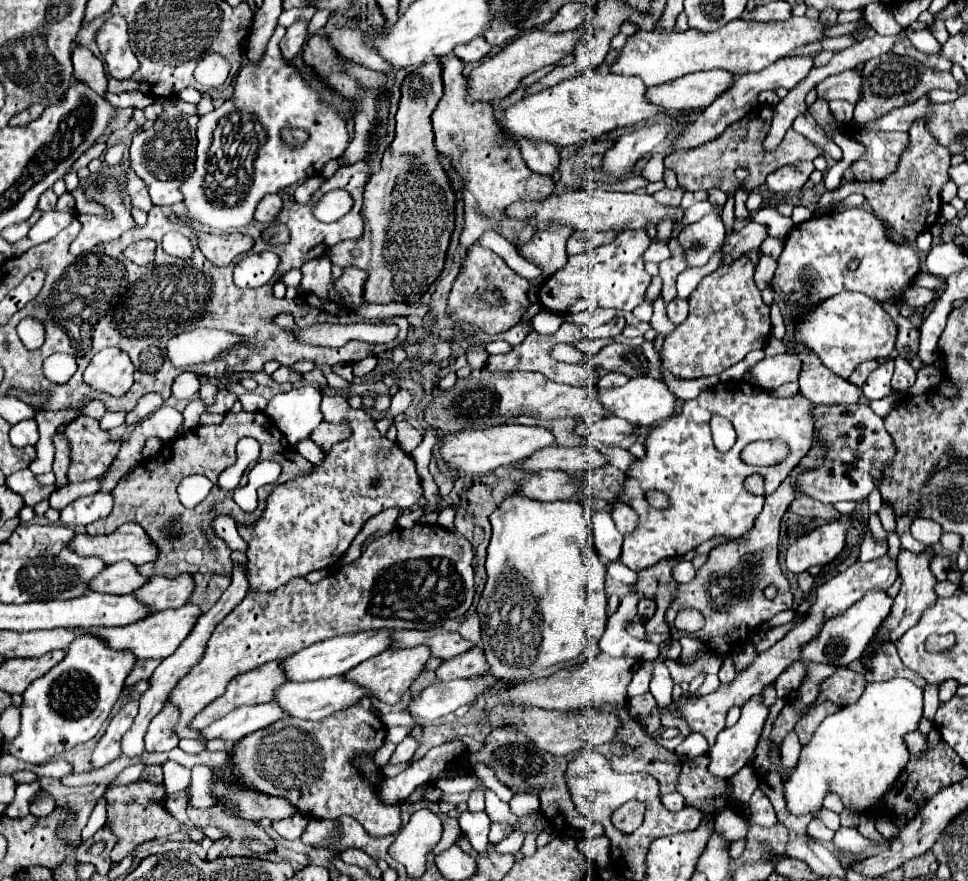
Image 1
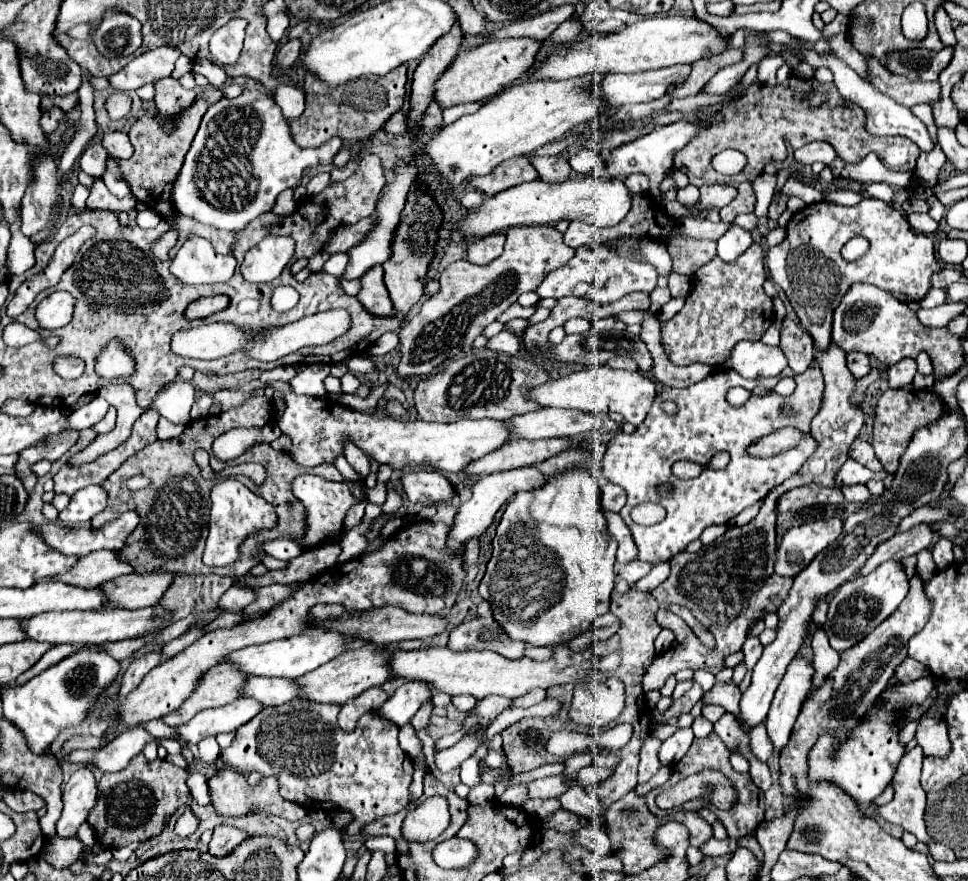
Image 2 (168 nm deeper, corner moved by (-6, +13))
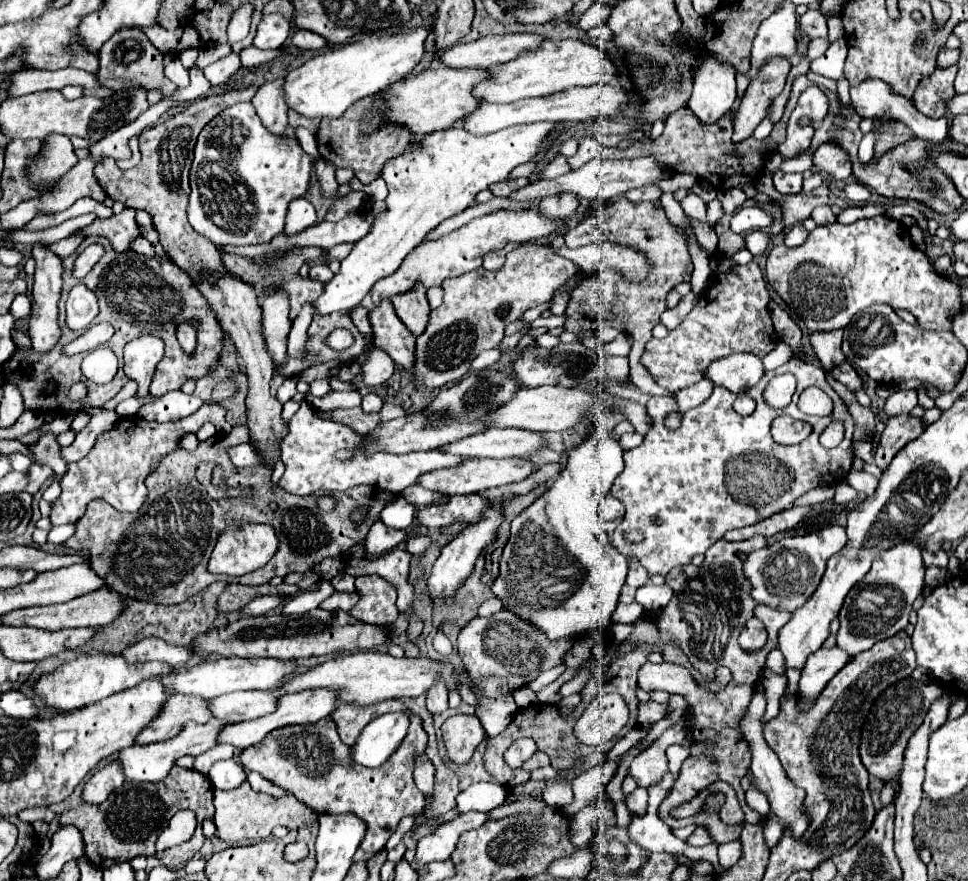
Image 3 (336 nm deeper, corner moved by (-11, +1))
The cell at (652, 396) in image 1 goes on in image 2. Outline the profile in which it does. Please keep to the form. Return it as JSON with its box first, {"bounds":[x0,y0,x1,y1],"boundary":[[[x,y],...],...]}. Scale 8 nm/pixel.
{"bounds":[525,365,657,425],"boundary":[[[601,365],[601,367],[571,371],[569,375],[557,379],[549,379],[547,383],[529,389],[525,397],[529,397],[529,401],[535,401],[539,407],[577,409],[583,413],[595,413],[595,409],[601,413],[615,411],[621,413],[625,421],[639,425],[645,419],[655,395],[657,395],[655,383],[643,377],[639,371],[617,371],[607,365]]]}

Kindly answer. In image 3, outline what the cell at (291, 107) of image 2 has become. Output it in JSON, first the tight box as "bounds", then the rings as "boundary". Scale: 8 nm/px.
{"bounds":[294,127,318,157],"boundary":[[[296,127],[296,129],[294,129],[294,135],[296,135],[296,139],[298,139],[298,143],[302,145],[302,149],[304,149],[304,151],[308,151],[308,153],[312,153],[312,155],[316,155],[316,157],[318,157],[316,137],[314,137],[306,127]]]}

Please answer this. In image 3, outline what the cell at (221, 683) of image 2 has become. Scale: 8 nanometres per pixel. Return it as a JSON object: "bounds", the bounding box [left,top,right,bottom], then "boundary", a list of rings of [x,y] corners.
{"bounds":[136,695,214,745],"boundary":[[[172,695],[162,713],[158,715],[158,719],[154,719],[138,737],[136,741],[140,745],[146,743],[156,743],[156,741],[166,741],[176,737],[182,729],[186,721],[196,721],[196,723],[206,723],[210,721],[214,715],[208,707],[208,701],[202,697],[194,697],[194,695]]]}

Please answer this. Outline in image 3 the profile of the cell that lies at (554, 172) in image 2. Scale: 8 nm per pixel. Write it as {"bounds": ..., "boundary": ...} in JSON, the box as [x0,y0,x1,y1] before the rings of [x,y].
{"bounds":[540,193,578,219],"boundary":[[[556,193],[550,197],[542,197],[540,213],[556,219],[570,219],[578,209],[578,199],[574,193]]]}

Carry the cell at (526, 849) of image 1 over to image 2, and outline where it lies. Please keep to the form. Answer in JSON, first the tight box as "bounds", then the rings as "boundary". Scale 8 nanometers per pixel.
{"bounds":[563,753,593,779],"boundary":[[[579,753],[571,756],[565,762],[565,770],[563,775],[569,779],[571,777],[571,773],[577,772],[579,769],[589,766],[593,763],[593,753]]]}

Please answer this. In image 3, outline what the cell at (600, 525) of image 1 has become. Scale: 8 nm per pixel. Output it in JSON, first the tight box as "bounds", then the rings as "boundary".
{"bounds":[626,557,648,589],"boundary":[[[630,557],[630,571],[628,571],[626,583],[628,583],[630,587],[638,589],[638,587],[642,587],[646,581],[648,581],[648,573],[646,573],[646,569],[642,569],[642,565],[638,563],[638,559]]]}

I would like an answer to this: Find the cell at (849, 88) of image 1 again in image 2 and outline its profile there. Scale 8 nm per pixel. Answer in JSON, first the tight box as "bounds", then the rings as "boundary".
{"bounds":[867,57,941,107],"boundary":[[[871,57],[867,61],[869,61],[869,83],[873,83],[873,87],[877,87],[881,93],[893,97],[897,103],[913,107],[917,103],[933,103],[941,99],[939,95],[941,85],[937,81],[933,83],[909,81],[907,77],[889,73],[883,65],[879,65],[879,61]]]}

